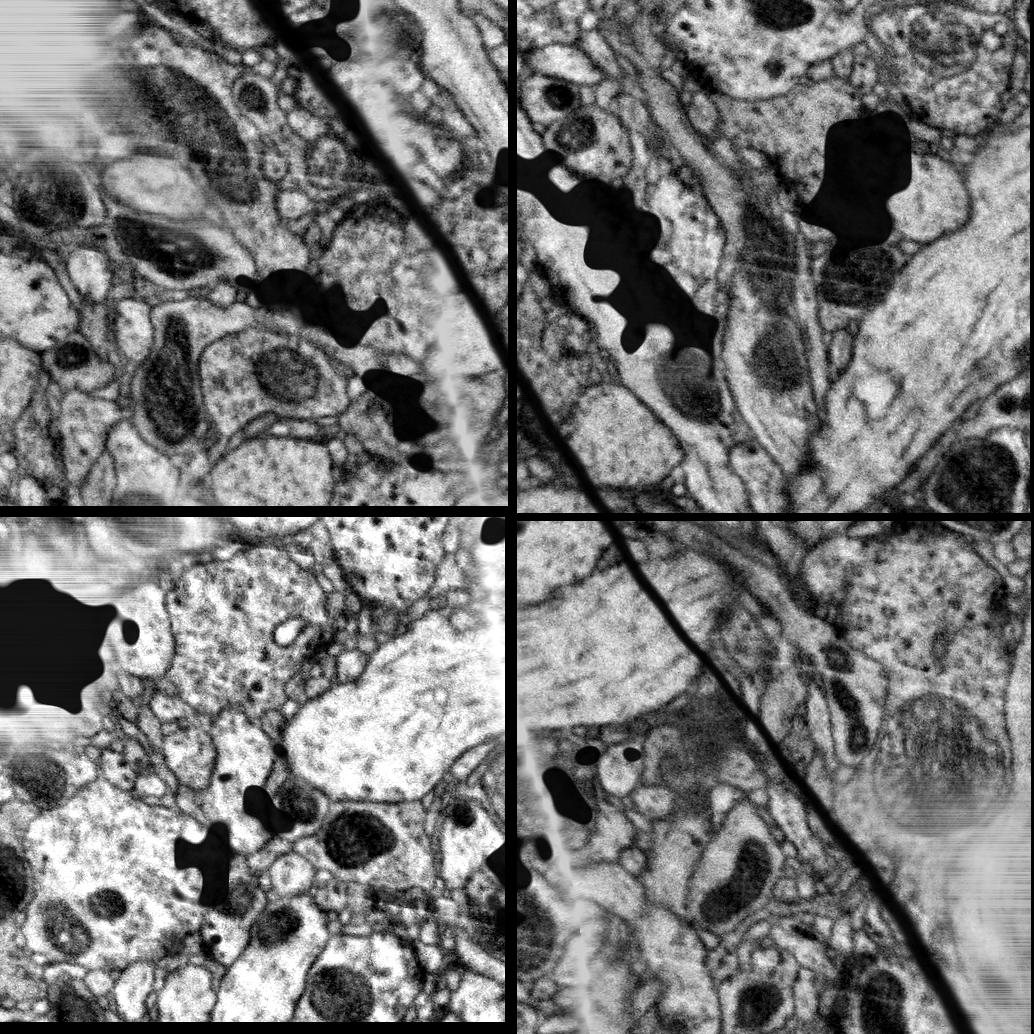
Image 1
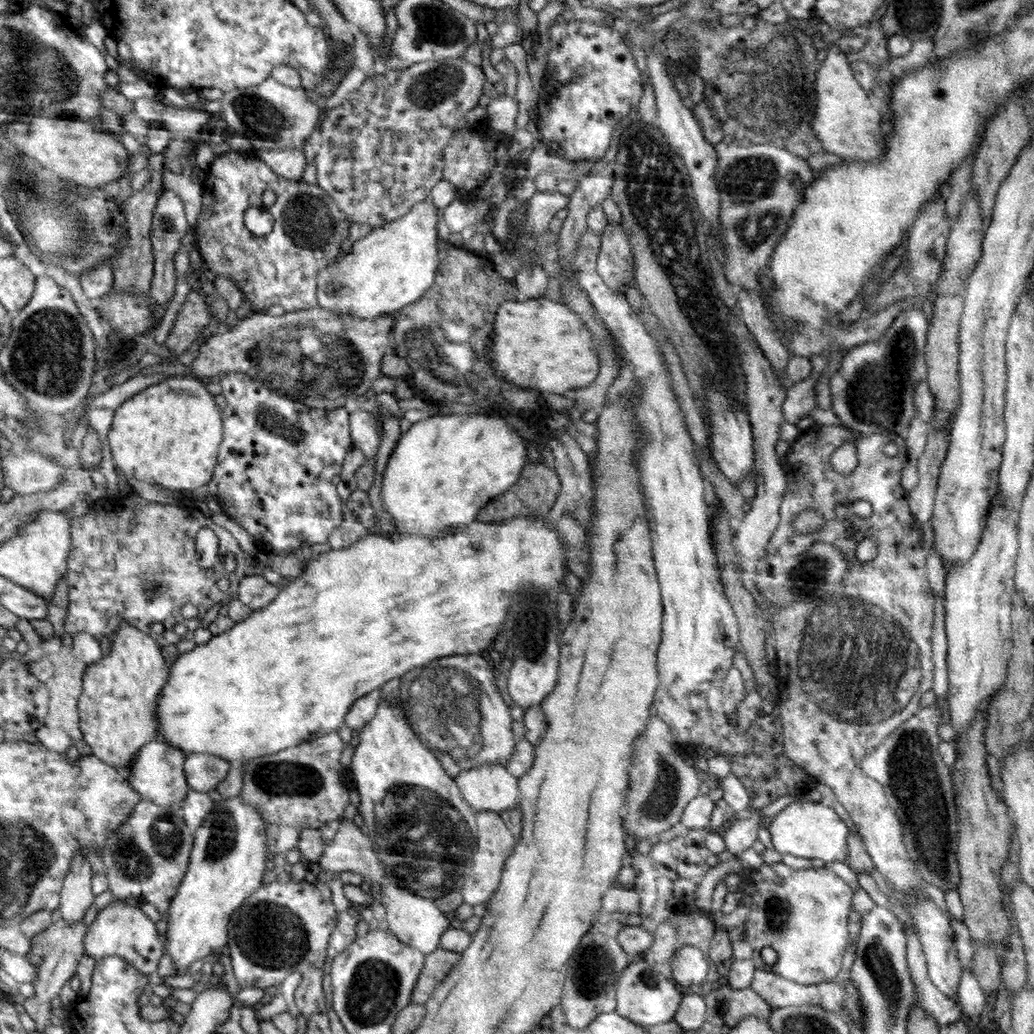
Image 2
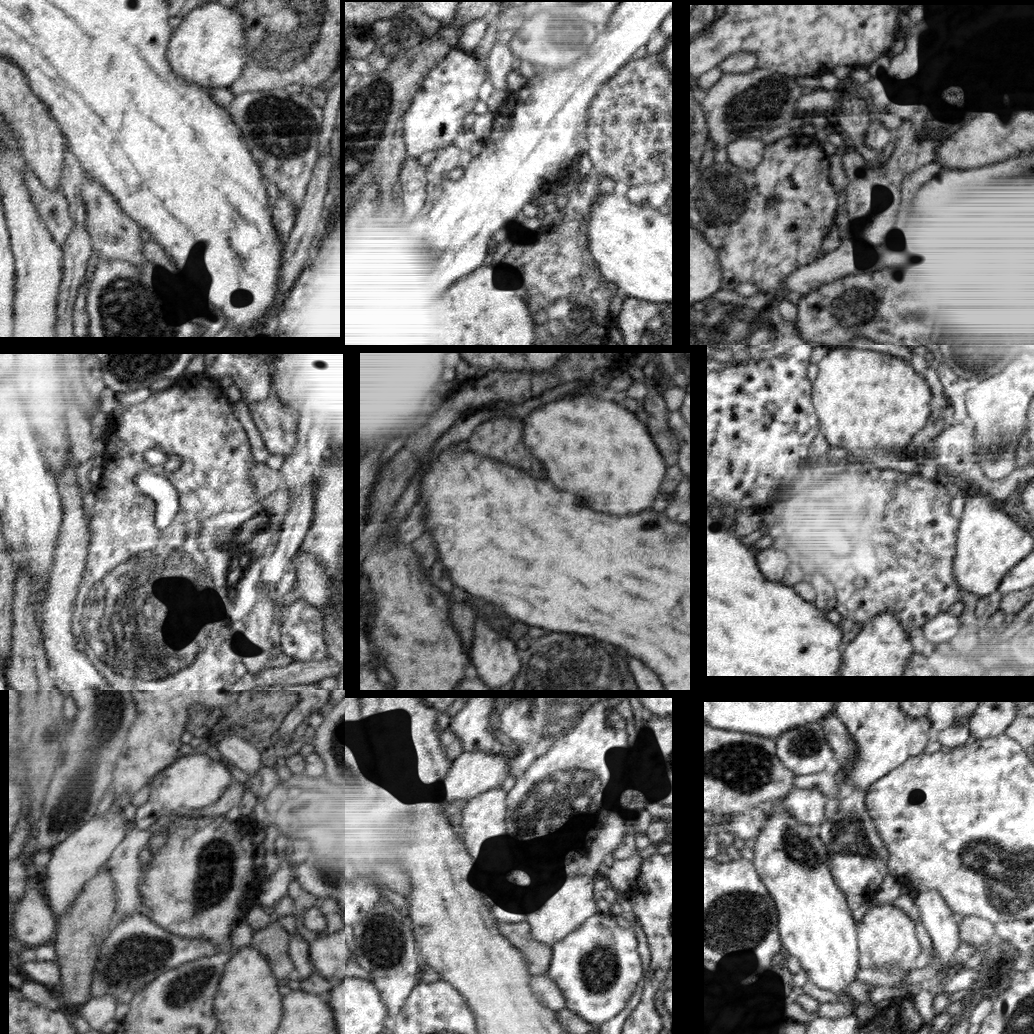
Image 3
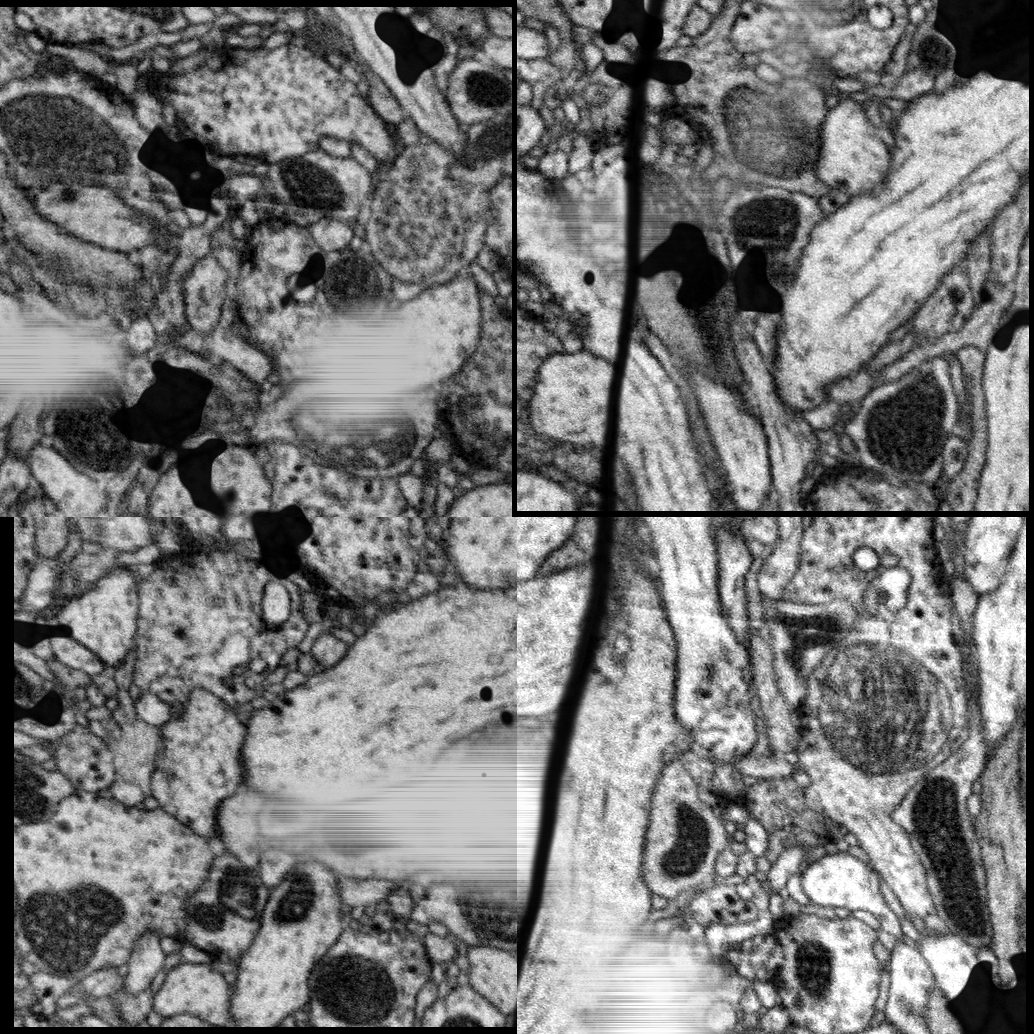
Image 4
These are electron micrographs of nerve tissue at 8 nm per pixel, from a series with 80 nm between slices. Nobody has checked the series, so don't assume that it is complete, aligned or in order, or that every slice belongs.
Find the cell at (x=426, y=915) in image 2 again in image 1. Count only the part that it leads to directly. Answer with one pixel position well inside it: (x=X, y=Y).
(x=496, y=1012)

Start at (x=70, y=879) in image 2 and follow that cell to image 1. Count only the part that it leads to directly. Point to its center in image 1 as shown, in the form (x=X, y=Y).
(x=135, y=985)

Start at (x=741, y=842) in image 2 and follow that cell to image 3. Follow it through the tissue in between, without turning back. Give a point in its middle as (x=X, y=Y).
(x=237, y=752)

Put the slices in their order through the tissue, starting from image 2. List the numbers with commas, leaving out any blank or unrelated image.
2, 4, 3, 1

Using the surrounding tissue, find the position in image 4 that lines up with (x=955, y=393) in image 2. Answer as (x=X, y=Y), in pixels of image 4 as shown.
(x=982, y=434)

